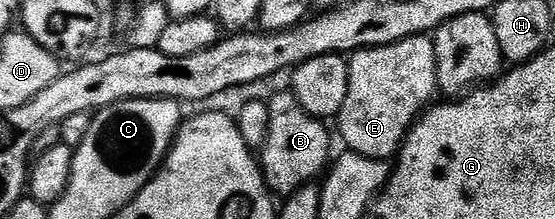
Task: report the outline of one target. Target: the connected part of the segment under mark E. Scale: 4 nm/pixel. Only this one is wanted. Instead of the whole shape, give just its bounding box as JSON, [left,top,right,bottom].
[337,35,438,161]

